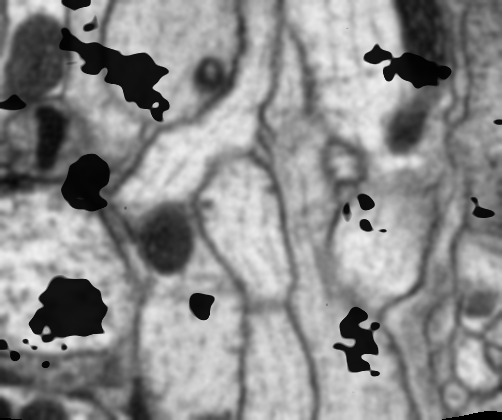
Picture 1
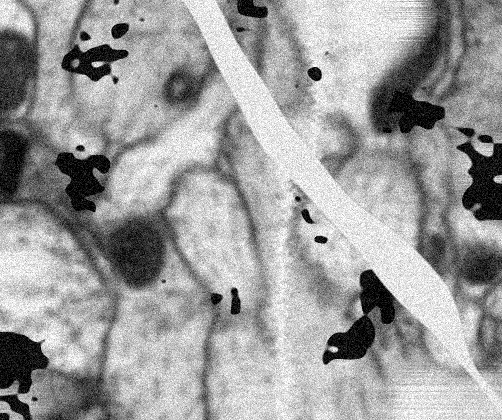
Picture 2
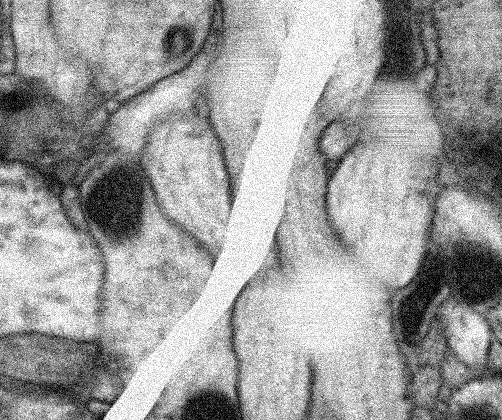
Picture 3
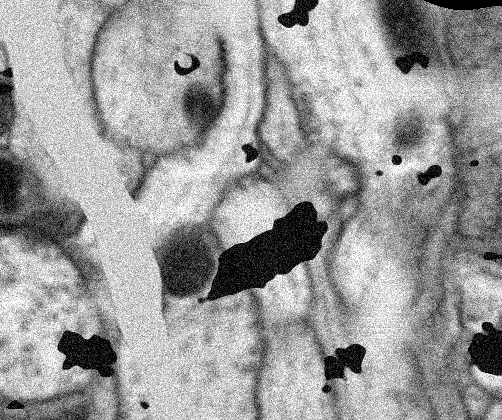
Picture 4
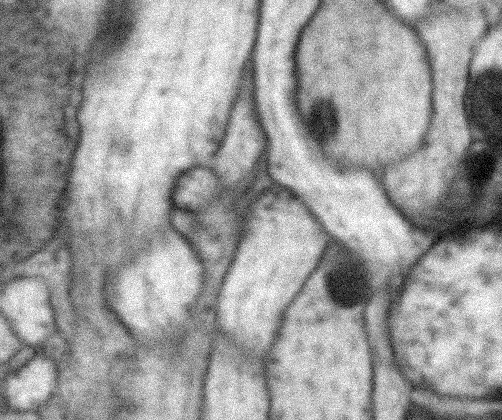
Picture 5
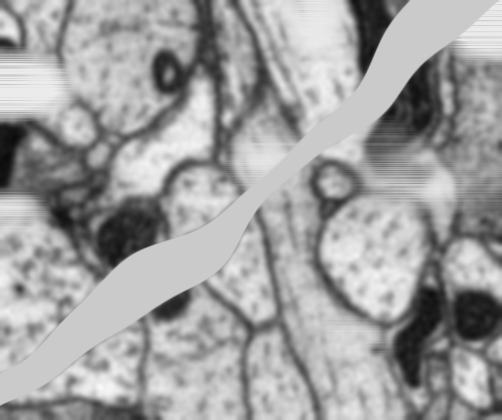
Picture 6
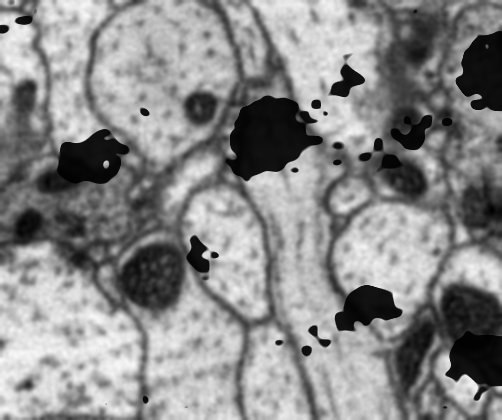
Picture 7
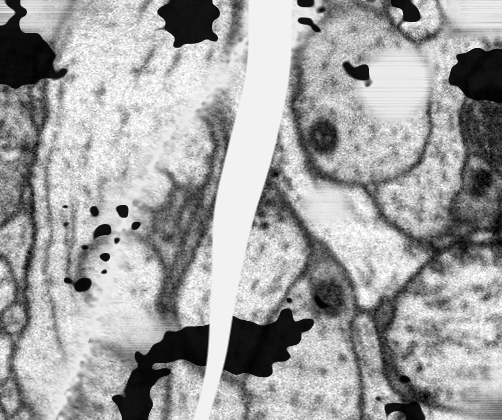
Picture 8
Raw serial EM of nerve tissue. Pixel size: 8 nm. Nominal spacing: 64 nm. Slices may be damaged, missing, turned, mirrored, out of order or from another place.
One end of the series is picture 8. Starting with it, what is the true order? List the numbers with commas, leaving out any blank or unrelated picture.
8, 5, 4, 1, 2, 6, 3, 7

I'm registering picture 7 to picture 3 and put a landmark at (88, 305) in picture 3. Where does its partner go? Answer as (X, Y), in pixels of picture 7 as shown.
(128, 386)

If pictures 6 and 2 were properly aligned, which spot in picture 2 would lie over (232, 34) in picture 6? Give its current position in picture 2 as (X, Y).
(272, 29)

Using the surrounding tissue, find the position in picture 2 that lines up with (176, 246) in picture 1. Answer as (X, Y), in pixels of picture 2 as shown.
(149, 262)

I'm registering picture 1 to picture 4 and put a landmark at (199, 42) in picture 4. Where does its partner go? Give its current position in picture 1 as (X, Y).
(218, 19)

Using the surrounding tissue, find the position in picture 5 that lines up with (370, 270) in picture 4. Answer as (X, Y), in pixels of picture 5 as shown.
(152, 277)

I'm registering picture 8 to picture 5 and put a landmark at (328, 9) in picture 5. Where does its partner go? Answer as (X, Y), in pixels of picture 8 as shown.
(338, 18)

